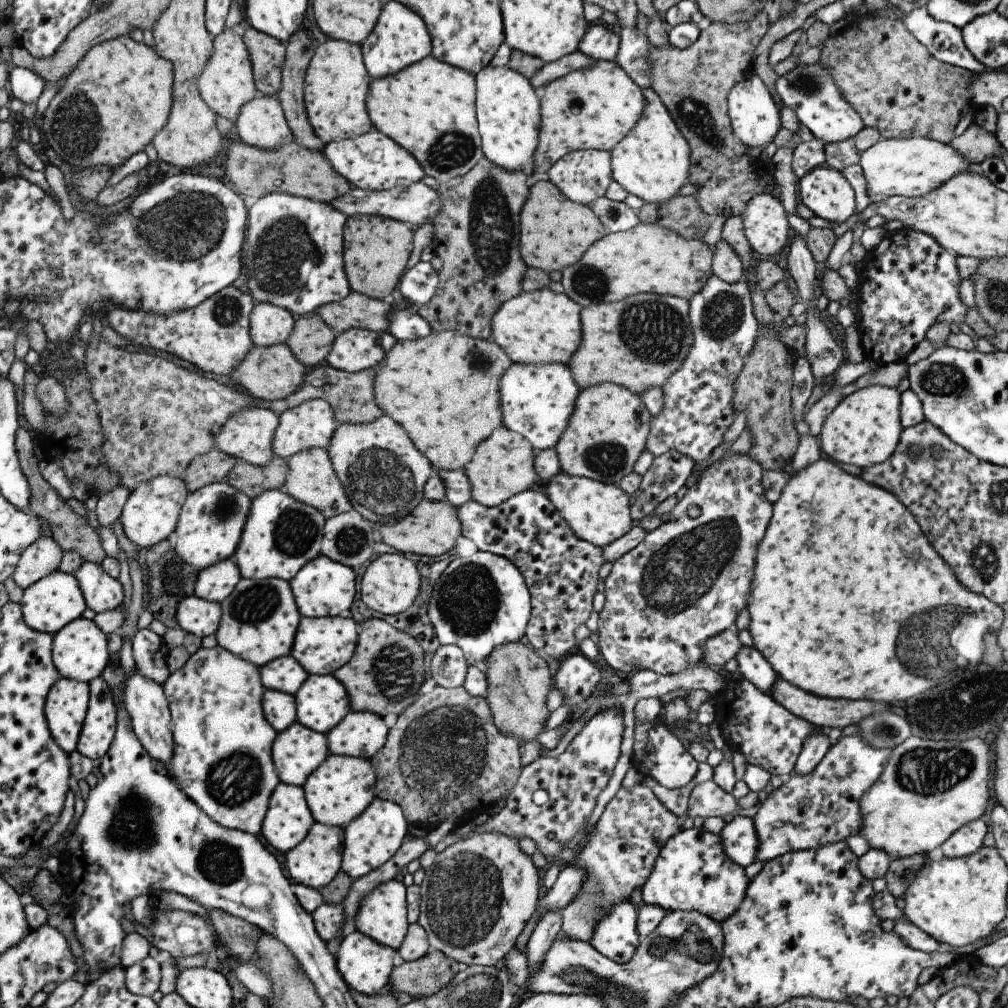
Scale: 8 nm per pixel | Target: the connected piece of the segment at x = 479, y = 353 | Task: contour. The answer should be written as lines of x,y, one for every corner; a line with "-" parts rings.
433,332
423,338
396,341
385,358
372,370
375,372
373,396
375,404
393,422
405,428
409,440
427,458
433,471
461,469
471,460
475,446
502,425
499,412
499,378
511,366
511,360
491,339
470,338
461,332

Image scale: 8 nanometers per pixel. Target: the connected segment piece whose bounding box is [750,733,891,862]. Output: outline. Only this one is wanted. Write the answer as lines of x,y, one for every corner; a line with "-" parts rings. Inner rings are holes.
856,733
830,745
809,774
791,772
750,814
759,842
755,861
768,862
787,852
820,848
857,834
861,828
859,798
881,776
889,754
891,748
871,748

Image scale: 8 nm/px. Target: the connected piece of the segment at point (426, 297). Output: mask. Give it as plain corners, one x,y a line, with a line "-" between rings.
419,261
401,274
398,290
407,303
419,308
433,298
438,282
437,272
431,264

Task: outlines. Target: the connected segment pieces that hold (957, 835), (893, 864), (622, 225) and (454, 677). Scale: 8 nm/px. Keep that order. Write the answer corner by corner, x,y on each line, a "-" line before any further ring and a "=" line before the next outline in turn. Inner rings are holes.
985,818
971,820
957,828
939,847
937,853
947,858
959,858
973,854
983,846
982,840
988,832
=
923,854
891,859
887,872
882,877
885,880
885,891
893,895
895,899
902,899
907,886
911,884
919,868
925,864
925,860
927,857
=
600,197
589,208
601,220
606,233
631,230
639,224
639,218
623,201
615,202
=
454,645
439,646
431,658
431,677
442,688
462,687
468,668
461,650

